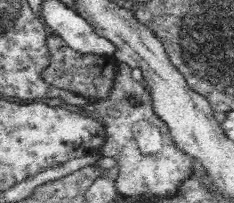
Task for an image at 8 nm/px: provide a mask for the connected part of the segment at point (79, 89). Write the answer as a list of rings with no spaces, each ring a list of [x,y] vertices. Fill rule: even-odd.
[[[50,31],[47,34],[47,46],[51,57],[46,68],[43,69],[42,77],[46,83],[77,93],[90,102],[106,99],[110,95],[110,89],[116,79],[115,56],[83,54],[72,49],[58,34]]]

